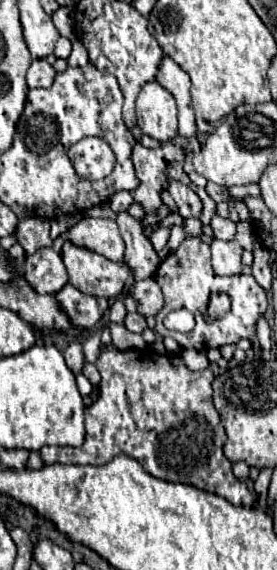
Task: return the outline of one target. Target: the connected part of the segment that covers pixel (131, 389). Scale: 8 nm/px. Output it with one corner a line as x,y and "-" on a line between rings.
100,345
100,357
96,369
102,375
100,397
96,403
86,407
86,439
82,447
42,447
40,455
44,463
76,463
76,465
104,465
118,453
126,453
140,461
140,465
154,477
188,483
204,491
212,491
236,507
252,507
254,495
248,491
246,481
238,481
232,473
232,463
224,457
222,445
226,441
224,427
212,405
212,369
190,371
180,355
156,353
154,349
128,349
120,351
108,345

